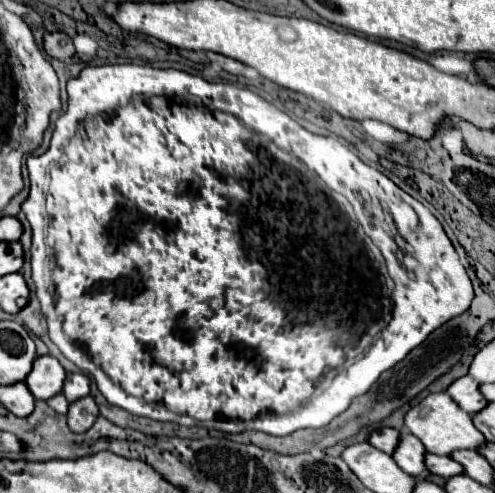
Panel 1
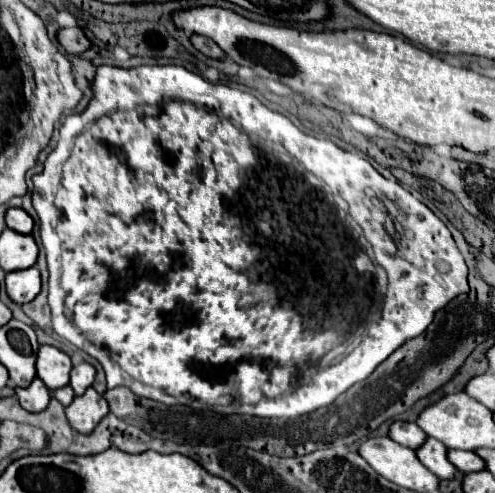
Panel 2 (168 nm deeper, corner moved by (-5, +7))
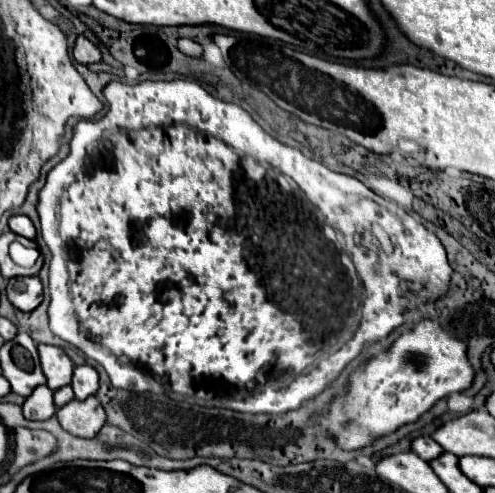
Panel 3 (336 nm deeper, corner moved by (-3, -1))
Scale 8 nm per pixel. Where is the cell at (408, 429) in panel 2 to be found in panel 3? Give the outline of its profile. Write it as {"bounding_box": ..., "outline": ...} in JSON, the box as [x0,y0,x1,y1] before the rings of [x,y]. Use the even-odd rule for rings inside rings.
{"bounding_box":[413,436,445,460],"outline":[[[421,436],[421,438],[415,438],[413,440],[413,450],[423,458],[423,460],[435,460],[439,458],[445,450],[431,438],[431,436]]]}

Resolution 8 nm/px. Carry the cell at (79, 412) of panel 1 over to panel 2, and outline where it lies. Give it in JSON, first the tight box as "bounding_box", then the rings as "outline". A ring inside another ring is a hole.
{"bounding_box":[65,388,109,434],"outline":[[[89,388],[83,396],[75,396],[73,402],[65,408],[69,424],[81,432],[81,434],[89,434],[99,422],[101,418],[109,412],[107,402],[101,394],[97,394],[93,388]]]}

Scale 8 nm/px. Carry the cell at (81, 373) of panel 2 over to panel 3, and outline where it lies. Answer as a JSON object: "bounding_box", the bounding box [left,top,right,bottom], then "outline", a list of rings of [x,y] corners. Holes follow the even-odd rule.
{"bounding_box":[71,364,99,400],"outline":[[[89,364],[75,366],[71,388],[73,388],[77,400],[85,400],[87,396],[97,394],[97,390],[99,390],[99,374],[97,374],[97,370],[93,366],[89,366]]]}

